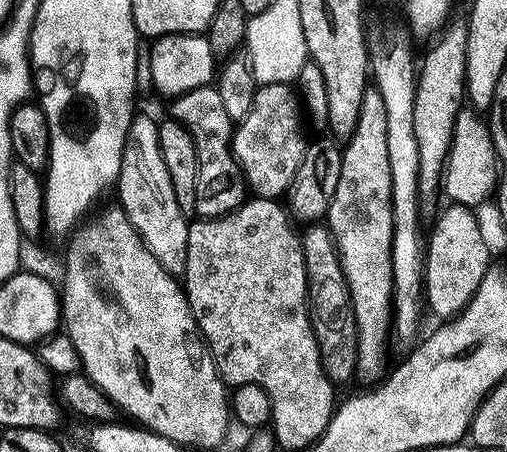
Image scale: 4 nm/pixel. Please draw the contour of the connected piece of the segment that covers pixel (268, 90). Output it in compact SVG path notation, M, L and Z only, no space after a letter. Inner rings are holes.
M288 83L260 87L256 94L252 112L234 131L233 155L245 174L246 185L256 197L273 201L282 199L288 193L305 159L309 147L309 139L307 140L305 132L303 108L293 89L295 88Z

